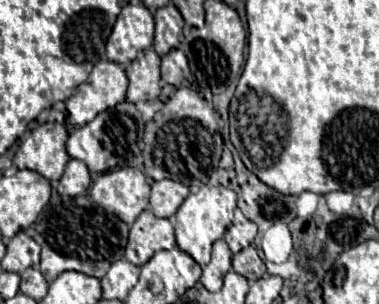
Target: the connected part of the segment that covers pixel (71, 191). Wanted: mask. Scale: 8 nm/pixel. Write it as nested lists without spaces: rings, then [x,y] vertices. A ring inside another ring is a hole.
[[[72,158],[66,164],[64,176],[60,178],[58,192],[60,194],[66,194],[66,196],[80,196],[80,194],[86,194],[88,192],[90,184],[92,184],[92,178],[90,178],[88,166],[84,162]]]

